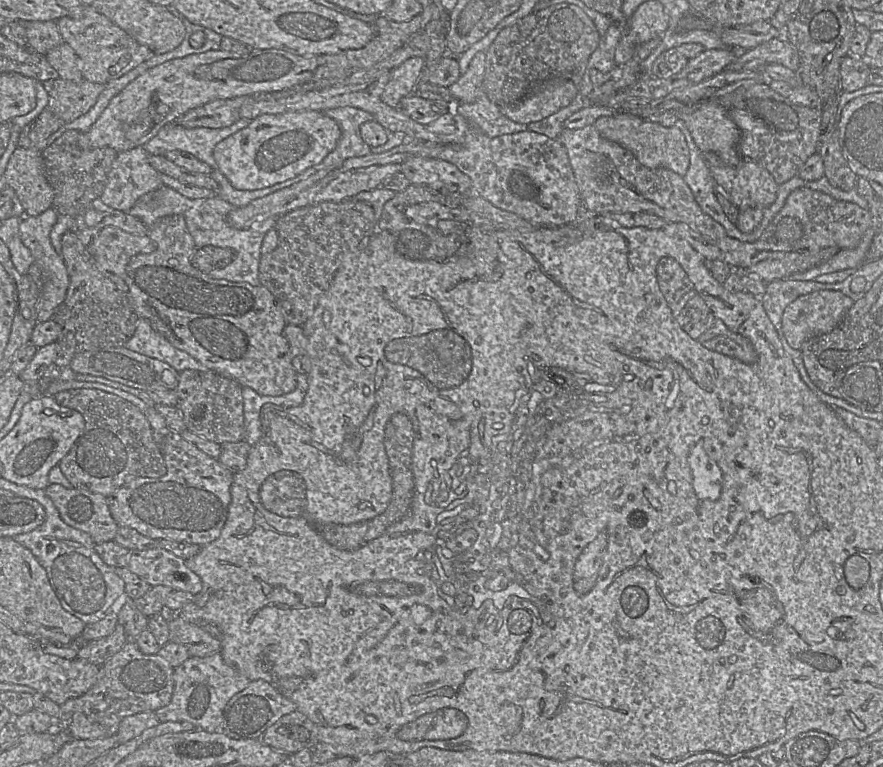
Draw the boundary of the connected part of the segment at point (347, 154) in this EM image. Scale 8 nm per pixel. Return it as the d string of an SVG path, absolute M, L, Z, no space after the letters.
M341 107L327 110L324 114L338 123L341 137L335 149L315 166L315 172L330 166L339 166L349 158L363 157L372 153L360 135L360 126L374 119L370 113L354 107Z

